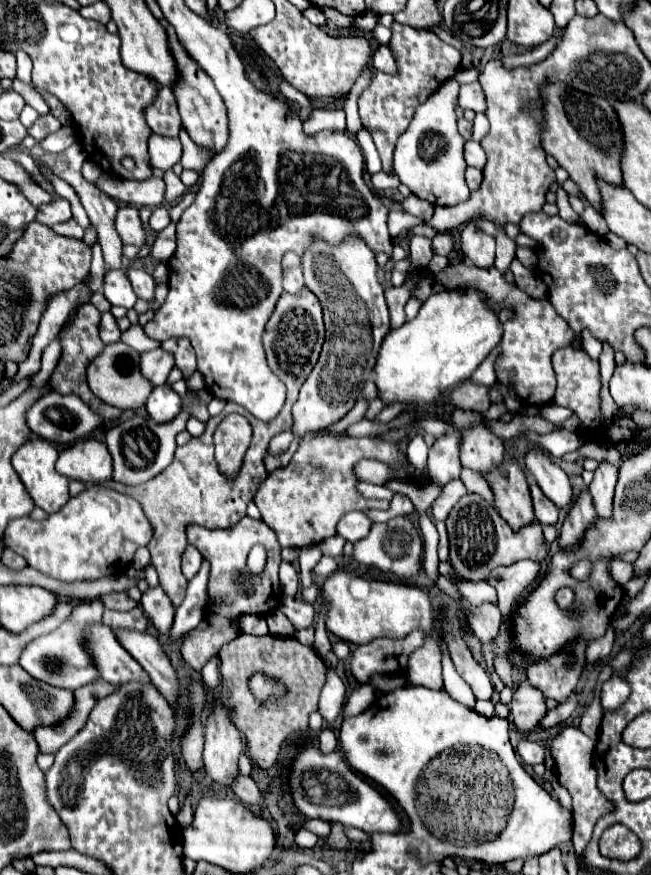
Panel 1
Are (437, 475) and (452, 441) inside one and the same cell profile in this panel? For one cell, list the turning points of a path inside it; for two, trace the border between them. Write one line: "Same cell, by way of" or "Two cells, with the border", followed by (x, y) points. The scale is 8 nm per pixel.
Same cell, by way of (446, 458)

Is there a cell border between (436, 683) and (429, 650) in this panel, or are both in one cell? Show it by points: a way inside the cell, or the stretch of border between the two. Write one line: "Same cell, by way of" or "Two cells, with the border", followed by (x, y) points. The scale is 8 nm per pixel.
Same cell, by way of (434, 667)

